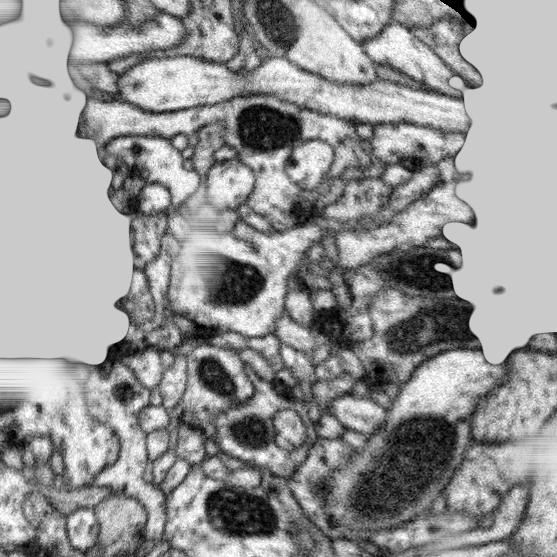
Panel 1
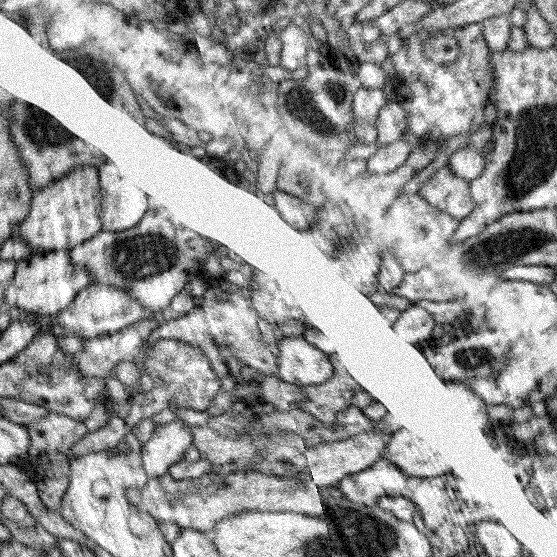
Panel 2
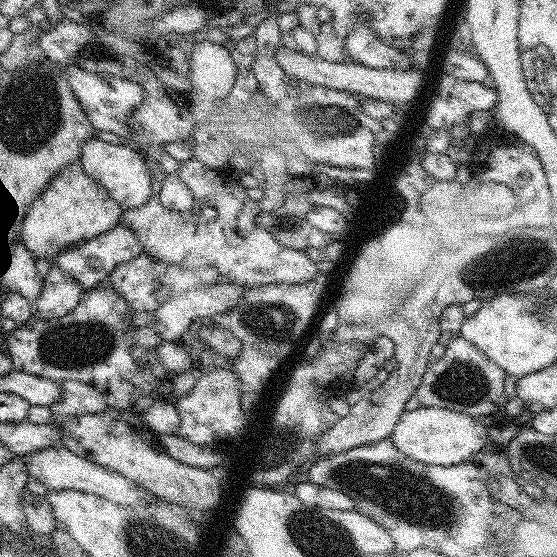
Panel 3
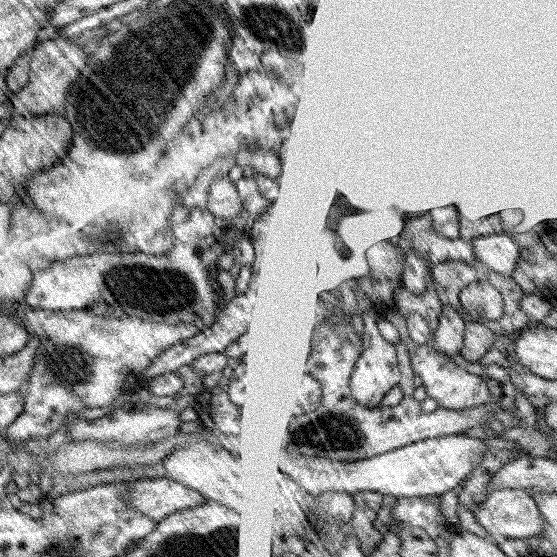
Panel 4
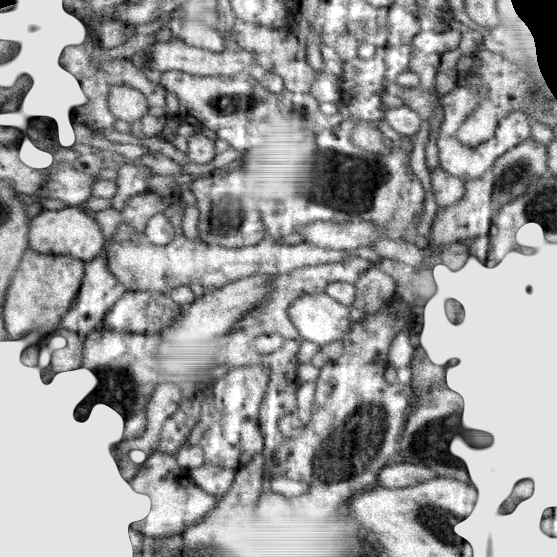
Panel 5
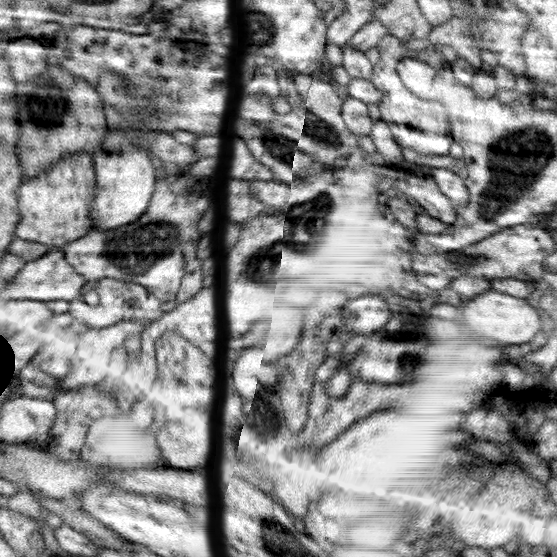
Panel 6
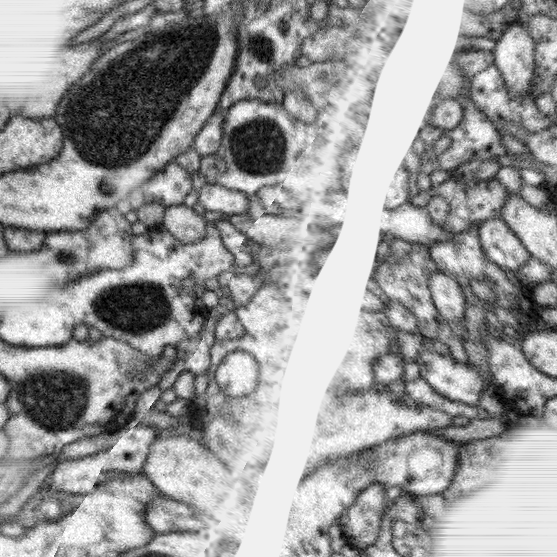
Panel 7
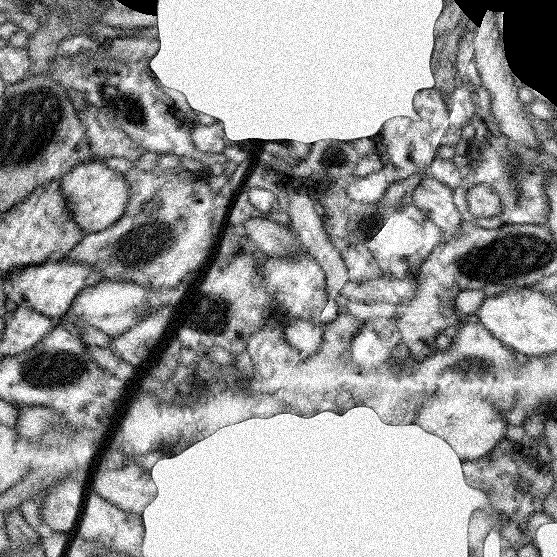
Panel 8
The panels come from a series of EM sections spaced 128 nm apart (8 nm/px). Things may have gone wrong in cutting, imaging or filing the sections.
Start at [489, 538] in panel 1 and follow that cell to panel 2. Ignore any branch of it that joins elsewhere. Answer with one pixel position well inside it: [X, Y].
[66, 29]

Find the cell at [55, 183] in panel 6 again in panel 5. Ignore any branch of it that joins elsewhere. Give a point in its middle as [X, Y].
[43, 288]

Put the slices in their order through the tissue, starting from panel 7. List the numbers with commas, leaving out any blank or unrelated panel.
7, 4, 1, 6, 2, 8, 3, 5

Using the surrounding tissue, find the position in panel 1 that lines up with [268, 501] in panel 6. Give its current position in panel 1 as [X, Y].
[280, 55]

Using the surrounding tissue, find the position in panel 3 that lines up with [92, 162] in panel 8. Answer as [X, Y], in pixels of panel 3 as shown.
[114, 139]

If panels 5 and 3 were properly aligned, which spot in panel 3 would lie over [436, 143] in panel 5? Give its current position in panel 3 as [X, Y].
[459, 194]

